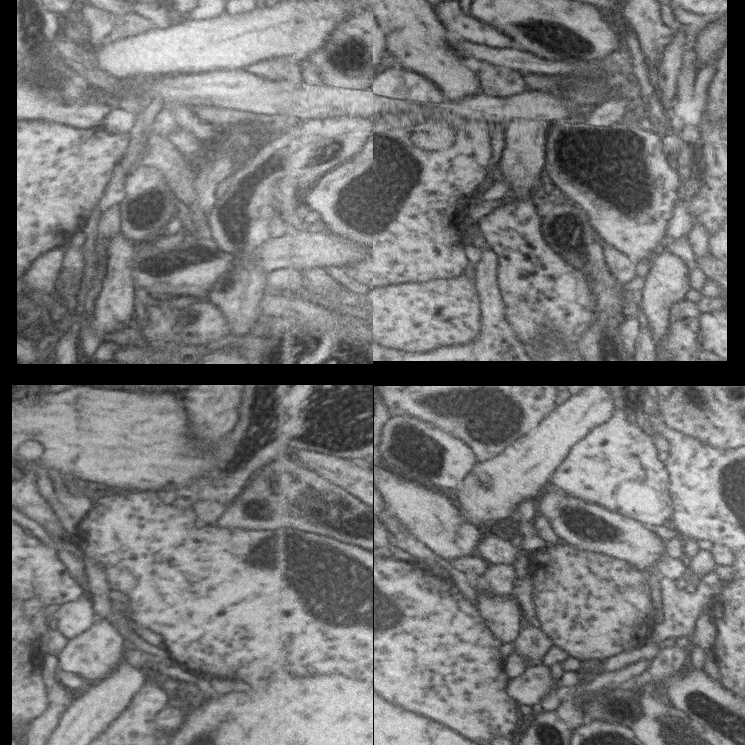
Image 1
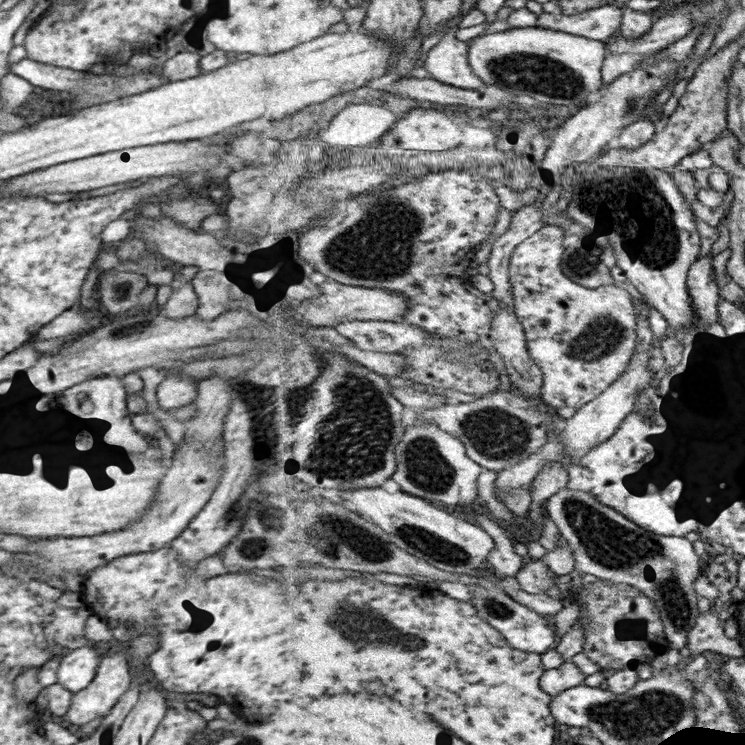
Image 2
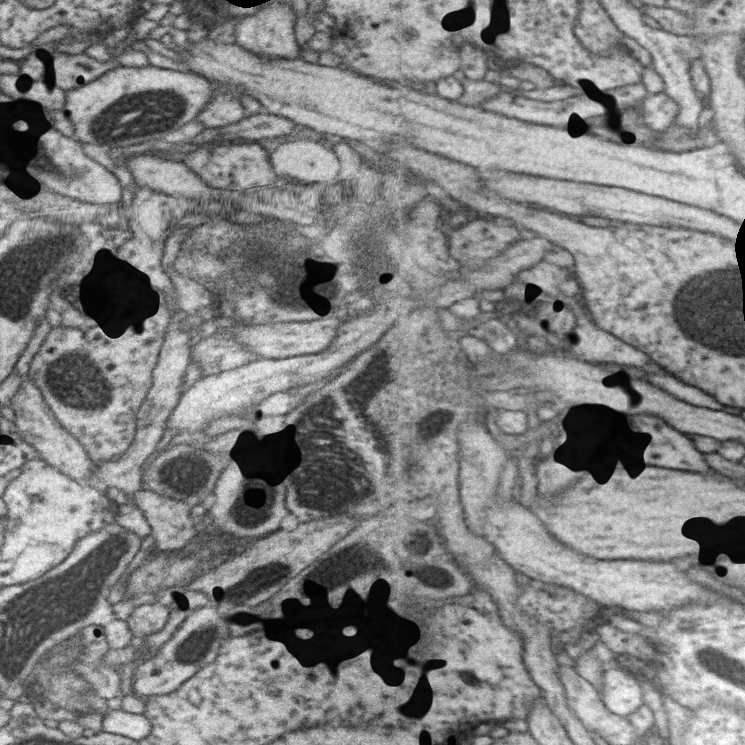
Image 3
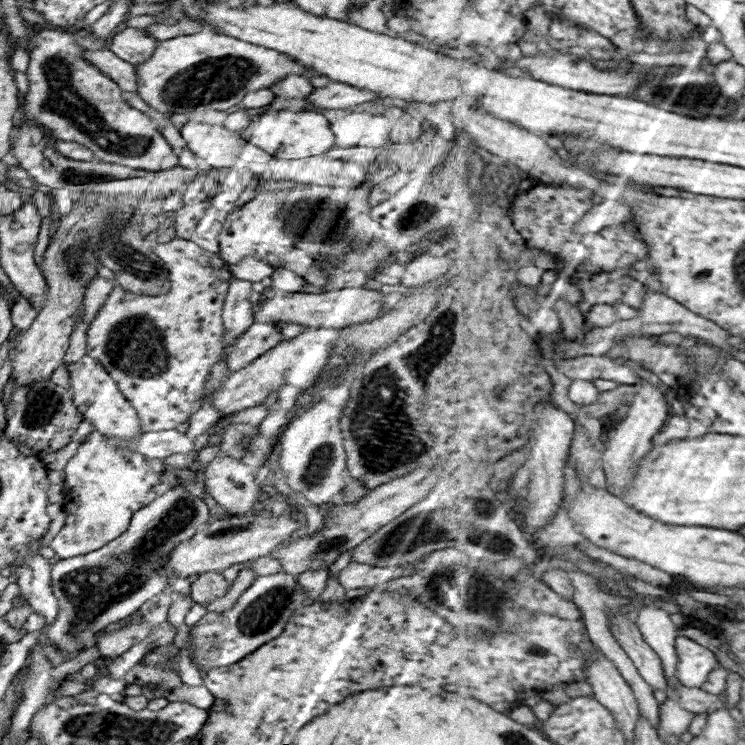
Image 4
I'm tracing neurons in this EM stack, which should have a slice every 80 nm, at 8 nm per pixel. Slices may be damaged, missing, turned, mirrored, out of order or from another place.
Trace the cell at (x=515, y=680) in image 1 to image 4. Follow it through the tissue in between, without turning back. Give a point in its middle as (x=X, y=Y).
(x=85, y=730)

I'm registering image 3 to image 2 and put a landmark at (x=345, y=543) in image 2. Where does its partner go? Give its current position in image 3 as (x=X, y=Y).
(x=341, y=579)

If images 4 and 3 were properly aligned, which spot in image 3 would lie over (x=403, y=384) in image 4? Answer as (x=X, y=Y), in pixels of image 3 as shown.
(x=341, y=415)

